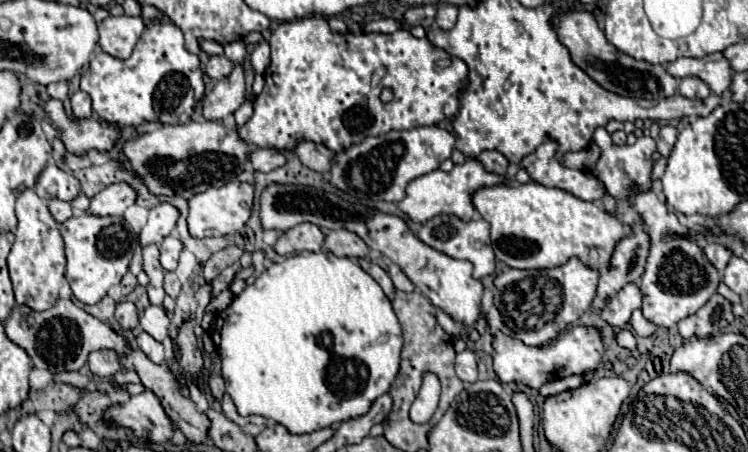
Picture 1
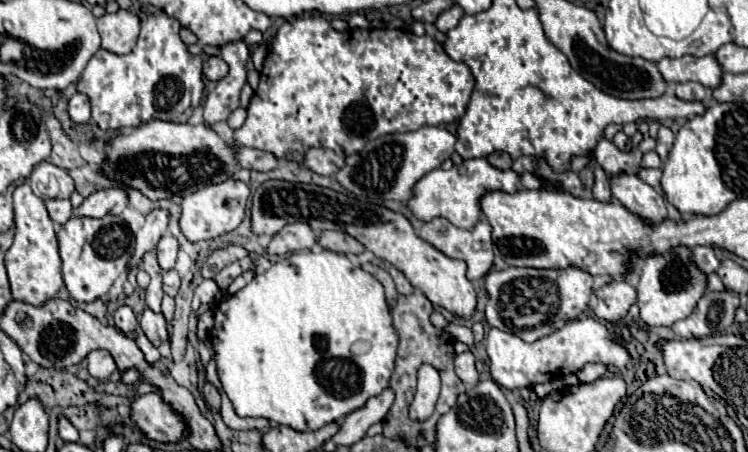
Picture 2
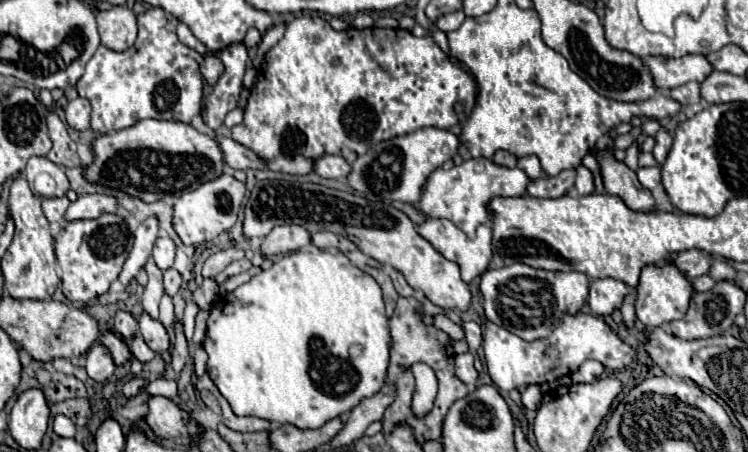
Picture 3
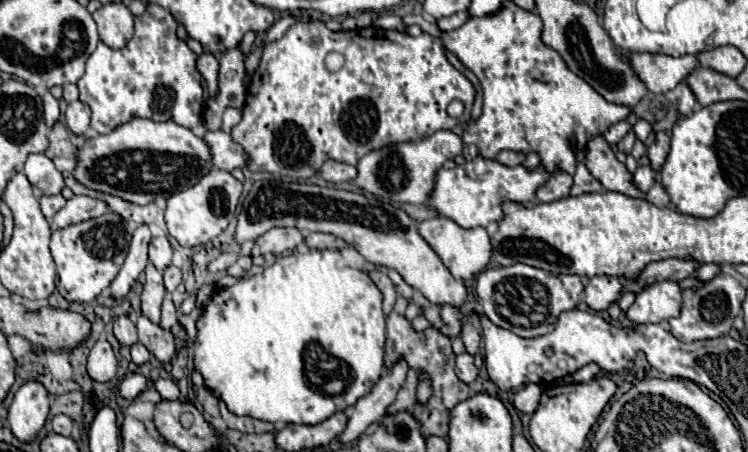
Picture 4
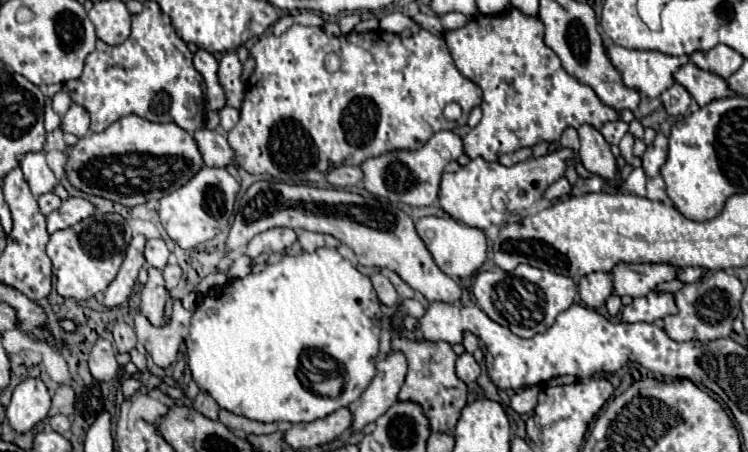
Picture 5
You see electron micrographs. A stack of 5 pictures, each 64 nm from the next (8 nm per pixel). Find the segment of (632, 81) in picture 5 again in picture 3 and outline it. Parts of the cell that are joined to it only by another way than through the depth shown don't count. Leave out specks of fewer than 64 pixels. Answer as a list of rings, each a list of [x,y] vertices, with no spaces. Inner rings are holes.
[[[690,54],[682,58],[650,56],[644,60],[644,64],[650,68],[658,88],[676,88],[690,80],[704,82],[714,72],[706,56],[700,54]]]

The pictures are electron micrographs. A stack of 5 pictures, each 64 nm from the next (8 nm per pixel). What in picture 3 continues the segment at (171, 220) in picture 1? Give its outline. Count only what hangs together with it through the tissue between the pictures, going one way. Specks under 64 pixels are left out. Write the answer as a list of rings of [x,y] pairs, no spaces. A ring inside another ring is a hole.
[[[150,216],[146,218],[136,234],[134,234],[134,246],[132,246],[132,252],[120,272],[120,282],[122,284],[128,284],[136,274],[138,270],[146,264],[146,260],[152,256],[152,248],[154,248],[154,242],[158,238],[158,232],[160,232],[160,222],[156,216]]]

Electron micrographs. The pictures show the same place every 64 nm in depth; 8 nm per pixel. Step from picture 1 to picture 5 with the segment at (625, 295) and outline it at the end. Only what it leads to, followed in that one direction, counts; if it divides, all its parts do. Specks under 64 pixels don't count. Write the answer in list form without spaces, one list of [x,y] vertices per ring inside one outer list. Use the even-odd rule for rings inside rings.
[[[592,272],[578,282],[580,298],[590,308],[600,308],[612,296],[612,276],[608,272]]]

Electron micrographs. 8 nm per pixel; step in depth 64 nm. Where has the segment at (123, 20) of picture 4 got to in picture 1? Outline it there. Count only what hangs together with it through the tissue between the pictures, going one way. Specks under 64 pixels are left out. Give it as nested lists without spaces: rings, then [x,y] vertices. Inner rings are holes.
[[[108,16],[98,26],[98,32],[102,50],[118,60],[126,60],[144,32],[144,20],[132,16]]]

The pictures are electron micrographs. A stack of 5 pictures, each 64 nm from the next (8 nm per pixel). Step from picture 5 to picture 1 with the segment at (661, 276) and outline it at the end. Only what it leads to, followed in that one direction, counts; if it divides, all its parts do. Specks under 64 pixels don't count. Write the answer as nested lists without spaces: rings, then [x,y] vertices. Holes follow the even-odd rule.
[[[706,244],[704,254],[718,270],[724,270],[726,264],[730,262],[730,258],[732,258],[732,250],[724,244]]]

